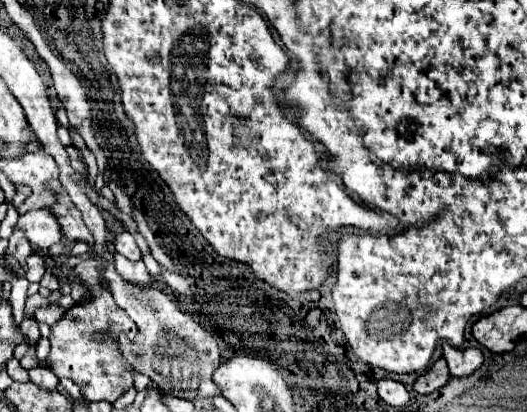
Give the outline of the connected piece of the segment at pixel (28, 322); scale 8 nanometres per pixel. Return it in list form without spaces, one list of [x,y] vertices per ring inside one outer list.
[[[23,317],[23,321],[21,321],[21,331],[31,339],[31,341],[37,341],[41,335],[39,335],[39,325],[37,325],[37,321],[35,321],[35,317]]]

